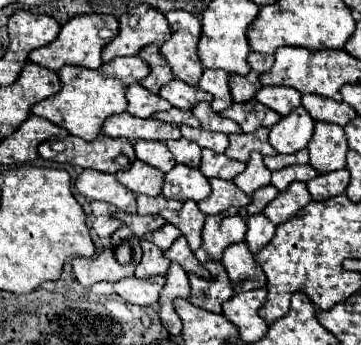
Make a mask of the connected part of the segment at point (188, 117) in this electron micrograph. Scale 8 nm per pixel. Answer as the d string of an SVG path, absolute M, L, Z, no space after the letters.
M172 107L170 111L162 111L162 113L154 113L156 119L160 121L168 121L168 123L174 123L174 125L190 125L190 127L198 127L198 119L192 115L192 111L186 111L186 109L178 109L178 107Z

